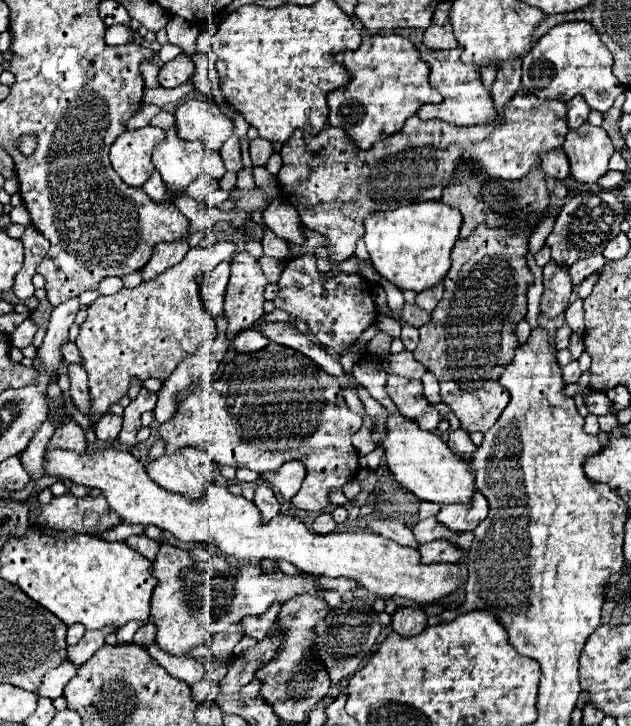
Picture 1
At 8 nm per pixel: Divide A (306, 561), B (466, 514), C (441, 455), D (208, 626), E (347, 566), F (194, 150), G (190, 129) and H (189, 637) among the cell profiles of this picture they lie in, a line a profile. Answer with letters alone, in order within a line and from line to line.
A E
B
C
D H
F
G

